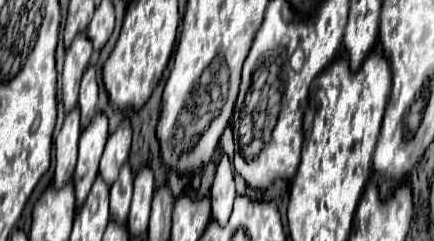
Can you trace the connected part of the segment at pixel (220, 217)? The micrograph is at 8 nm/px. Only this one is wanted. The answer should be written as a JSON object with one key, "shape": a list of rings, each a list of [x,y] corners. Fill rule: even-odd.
{"shape":[[[227,156],[221,158],[217,164],[215,182],[211,188],[211,208],[213,208],[213,220],[219,224],[227,224],[235,200],[235,180],[233,180],[233,168]]]}

